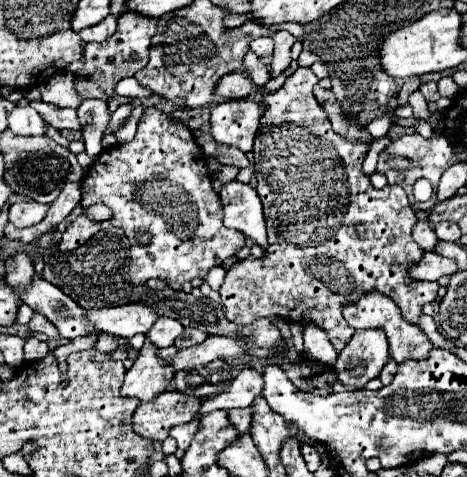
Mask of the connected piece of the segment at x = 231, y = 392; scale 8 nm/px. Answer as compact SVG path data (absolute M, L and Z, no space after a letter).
M245 368L231 384L225 392L203 400L199 412L195 414L195 420L199 420L199 416L213 412L213 410L231 410L231 408L247 408L251 406L253 398L257 394L263 392L263 376L257 370Z

